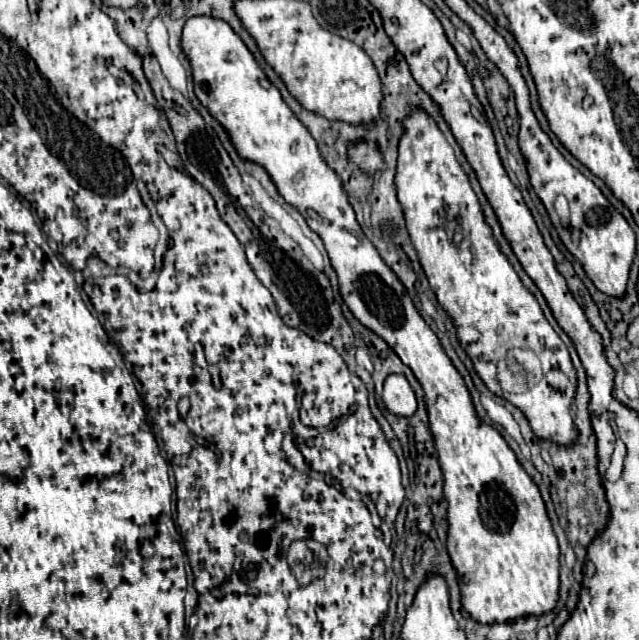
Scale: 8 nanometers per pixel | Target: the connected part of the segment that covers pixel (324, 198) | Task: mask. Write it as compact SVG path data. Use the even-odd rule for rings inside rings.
M210 16L188 18L182 28L180 46L192 66L196 98L212 114L212 118L216 118L224 126L240 158L260 164L272 178L278 194L290 206L294 206L304 216L308 226L322 238L332 268L338 274L340 294L354 318L378 336L382 336L418 378L426 394L430 432L434 436L440 468L444 474L444 498L448 502L450 524L448 552L458 572L464 610L480 624L514 622L516 618L540 616L554 610L560 598L560 548L538 486L518 464L512 448L506 444L502 434L478 418L462 376L442 350L436 334L418 314L402 282L384 264L378 250L364 236L362 228L356 222L356 214L348 202L348 196L346 192L342 192L342 182L338 180L336 172L322 160L314 138L310 136L306 126L294 116L294 112L290 112L278 88L270 84L250 50L240 40L240 36L224 20Z

